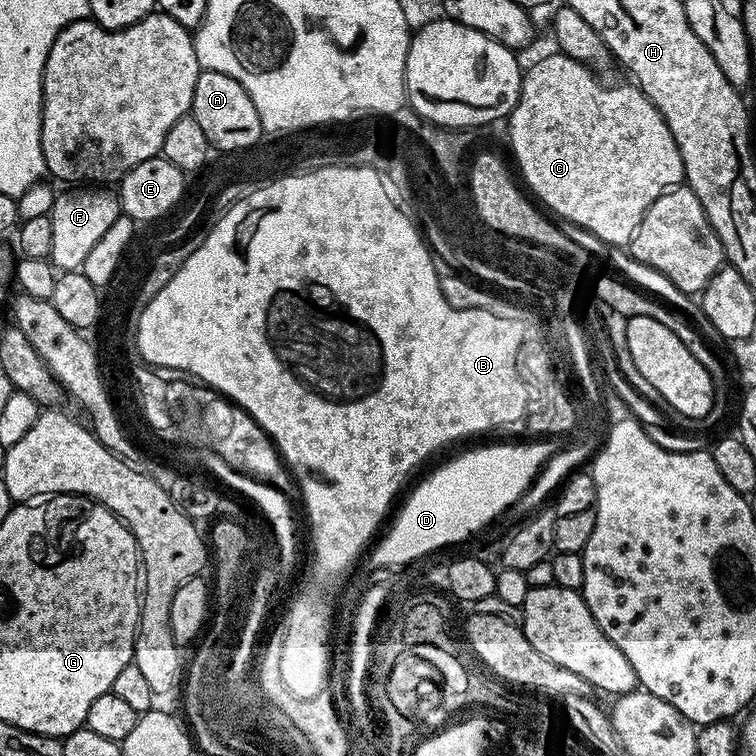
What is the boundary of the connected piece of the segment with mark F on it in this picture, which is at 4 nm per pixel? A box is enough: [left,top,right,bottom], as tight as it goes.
[50,186,120,272]

